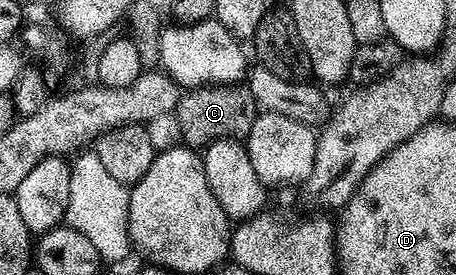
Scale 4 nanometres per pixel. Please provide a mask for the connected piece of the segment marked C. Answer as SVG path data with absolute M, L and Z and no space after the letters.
M241 82L208 83L204 87L189 88L173 113L180 121L183 144L191 149L205 149L217 139L245 140L258 119L260 108L249 86Z

